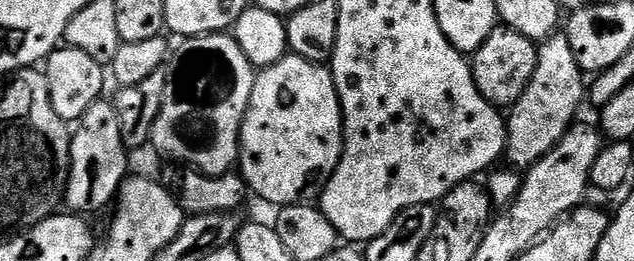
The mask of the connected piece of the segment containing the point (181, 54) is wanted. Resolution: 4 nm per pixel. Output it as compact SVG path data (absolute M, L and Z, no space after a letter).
M231 34L189 36L180 44L176 52L174 49L170 53L166 65L165 98L150 143L161 155L180 160L180 165L197 168L206 176L223 176L236 167L239 159L239 135L257 69Z

